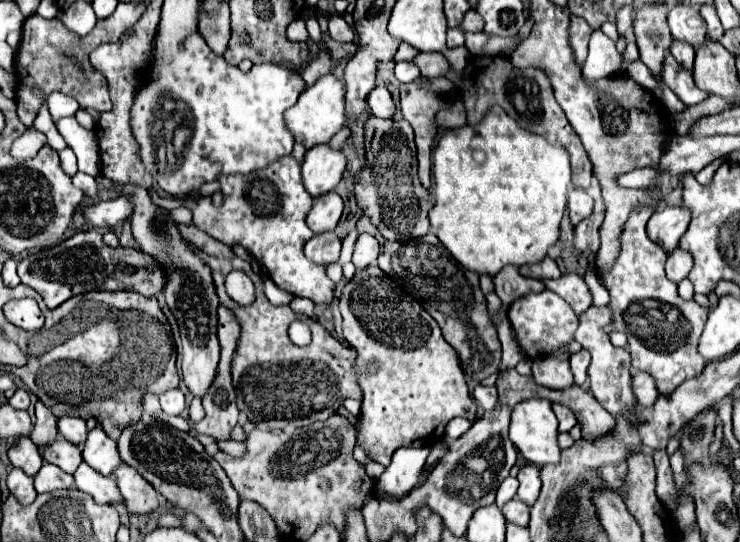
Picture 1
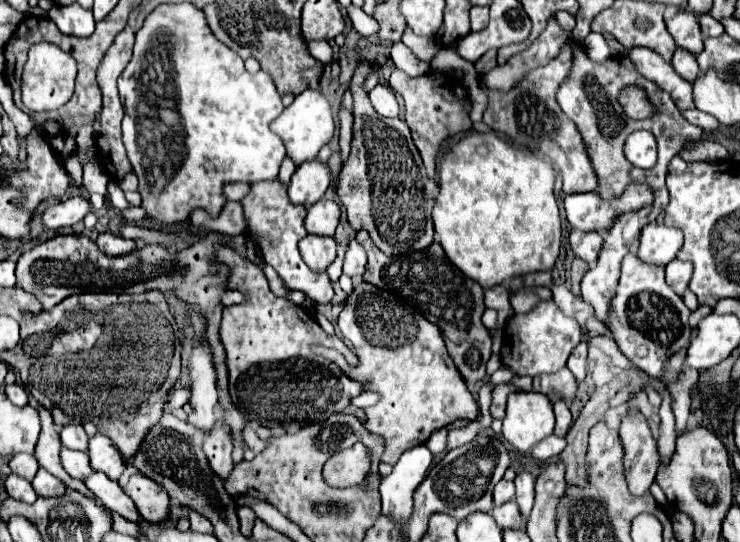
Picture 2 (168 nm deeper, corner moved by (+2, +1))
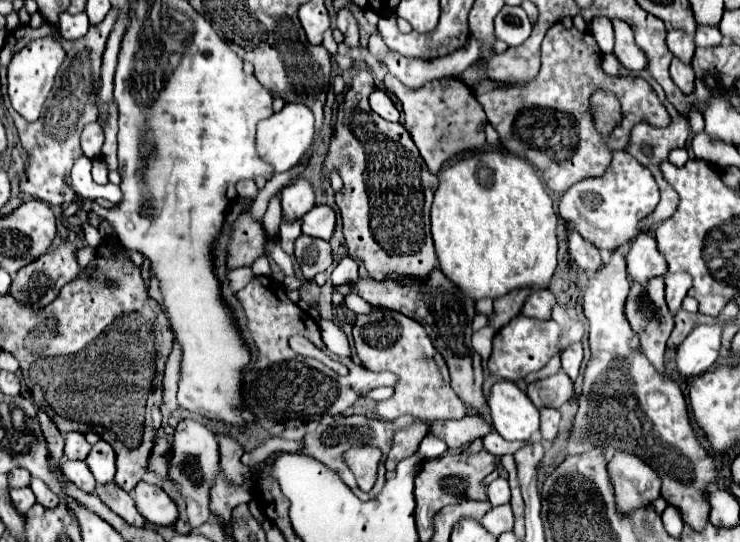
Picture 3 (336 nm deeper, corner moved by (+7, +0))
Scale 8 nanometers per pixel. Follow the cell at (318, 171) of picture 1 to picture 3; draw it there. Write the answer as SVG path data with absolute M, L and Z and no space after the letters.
M299 178L281 190L283 220L301 220L315 206L315 194L307 180Z

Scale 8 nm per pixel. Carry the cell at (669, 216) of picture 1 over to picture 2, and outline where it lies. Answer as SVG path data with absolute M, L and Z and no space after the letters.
M650 223L640 233L638 257L644 263L666 265L676 257L682 243L684 243L684 235L678 229L660 223Z

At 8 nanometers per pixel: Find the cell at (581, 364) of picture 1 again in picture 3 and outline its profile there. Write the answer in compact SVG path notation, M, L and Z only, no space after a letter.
M575 342L575 344L571 344L569 348L565 348L561 352L561 368L567 372L567 376L571 380L577 378L577 374L581 370L581 360L583 360L583 346L581 346L581 342Z

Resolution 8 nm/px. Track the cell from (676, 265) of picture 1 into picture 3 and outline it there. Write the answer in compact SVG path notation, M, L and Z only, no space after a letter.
M667 272L665 276L665 302L669 306L669 310L673 310L677 314L677 310L681 308L681 300L685 298L687 290L691 288L691 276L685 272Z

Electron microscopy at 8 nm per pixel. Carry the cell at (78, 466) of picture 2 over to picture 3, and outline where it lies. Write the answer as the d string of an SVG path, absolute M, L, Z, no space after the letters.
M65 460L61 464L63 468L63 474L83 492L89 492L89 494L95 494L95 480L93 480L93 474L89 472L87 464L85 462L71 462L71 460Z

